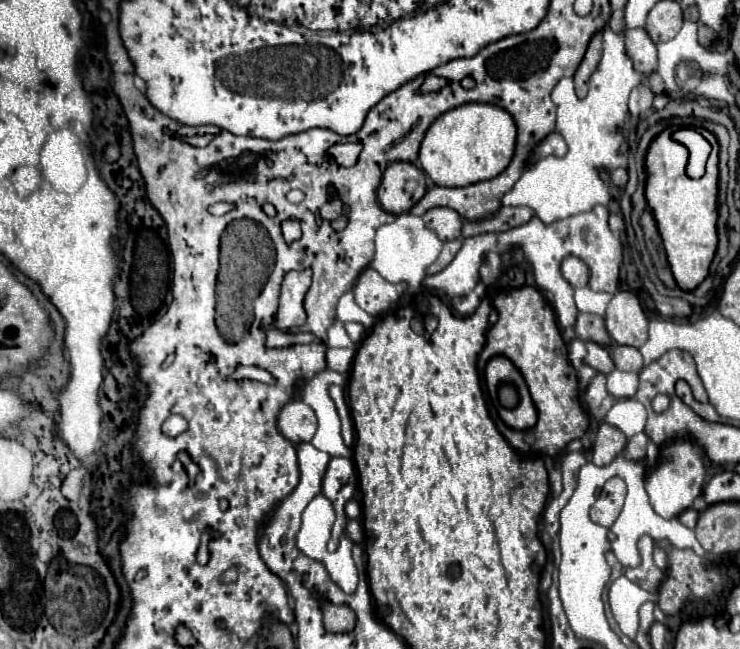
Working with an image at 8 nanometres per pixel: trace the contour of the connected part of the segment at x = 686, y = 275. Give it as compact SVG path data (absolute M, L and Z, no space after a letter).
M663 130L649 146L645 170L647 186L645 196L655 216L659 234L663 238L671 272L681 290L695 290L709 274L711 260L717 250L717 156L707 160L707 172L703 178L693 180L685 174L687 148L671 138L671 130Z

